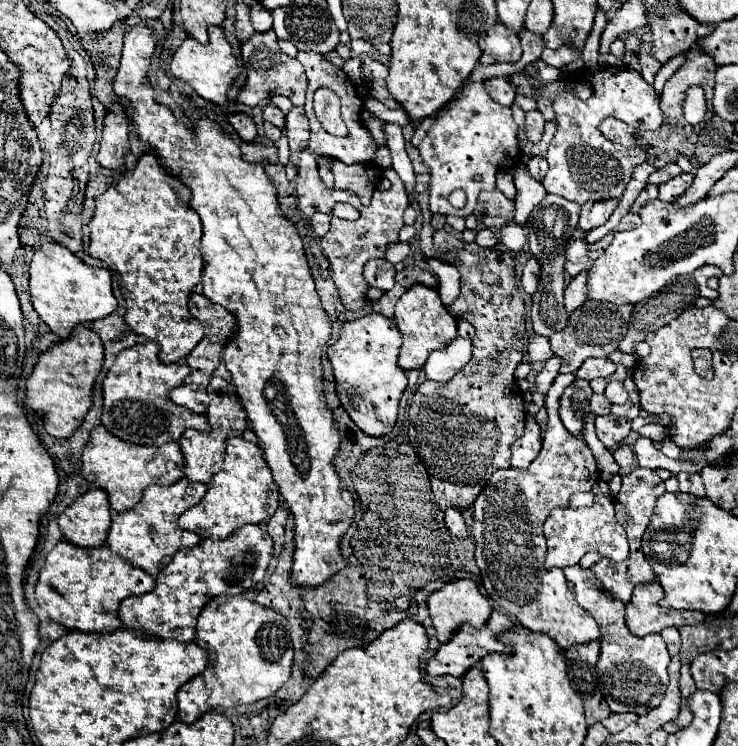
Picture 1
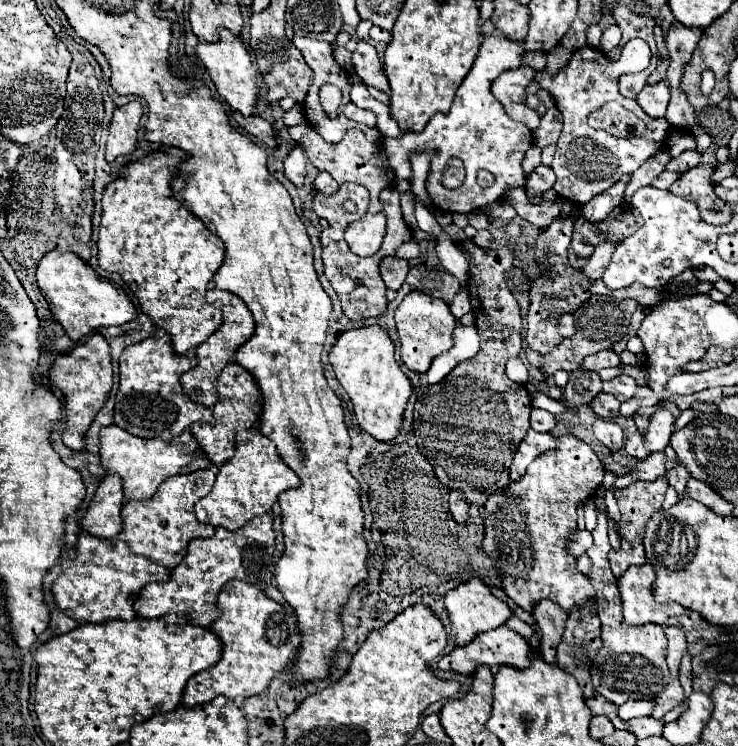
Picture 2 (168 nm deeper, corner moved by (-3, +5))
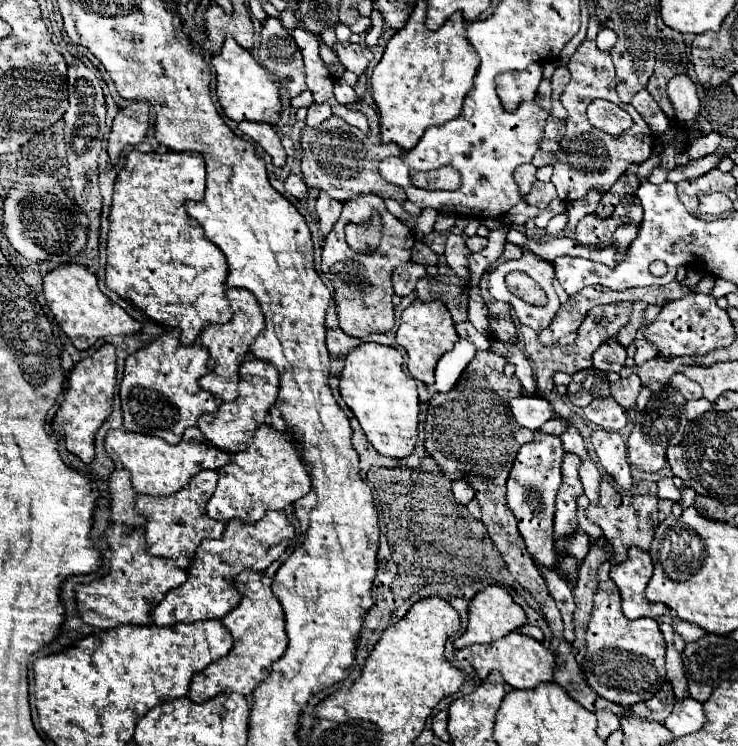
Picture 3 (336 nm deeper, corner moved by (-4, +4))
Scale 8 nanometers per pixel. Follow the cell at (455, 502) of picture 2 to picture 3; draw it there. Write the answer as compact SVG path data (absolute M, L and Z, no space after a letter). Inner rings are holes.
M453 482L453 496L459 504L467 506L475 498L475 492L467 482Z

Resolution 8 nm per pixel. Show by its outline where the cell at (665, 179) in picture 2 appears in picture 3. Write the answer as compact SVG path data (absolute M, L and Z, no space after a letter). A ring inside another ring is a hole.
M709 154L705 158L699 158L699 160L693 160L693 162L687 162L683 166L677 166L669 172L667 180L669 182L681 182L681 180L691 180L691 178L697 178L701 174L707 174L711 168L715 168L721 160L721 154Z

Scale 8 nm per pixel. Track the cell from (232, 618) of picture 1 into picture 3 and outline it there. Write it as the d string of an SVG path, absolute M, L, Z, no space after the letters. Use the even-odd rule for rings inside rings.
M241 572L233 582L233 588L239 590L241 602L221 620L235 640L233 648L227 656L209 664L209 668L193 676L187 694L187 698L193 702L205 702L215 698L217 694L233 694L233 692L241 696L251 696L255 686L269 676L271 664L279 660L287 650L289 640L285 632L285 614L279 600L273 596L269 582L265 584L259 574Z

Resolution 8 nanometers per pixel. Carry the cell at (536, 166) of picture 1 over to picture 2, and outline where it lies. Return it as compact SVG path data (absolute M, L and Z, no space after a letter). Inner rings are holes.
M544 165L536 167L536 171L532 175L528 175L528 183L526 183L528 201L534 205L540 203L542 195L554 187L554 181L556 181L556 175L550 167L544 167Z

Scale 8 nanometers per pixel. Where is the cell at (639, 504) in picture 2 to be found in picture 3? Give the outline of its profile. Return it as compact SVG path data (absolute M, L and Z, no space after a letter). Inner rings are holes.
M607 480L601 482L599 506L589 504L587 518L601 526L603 536L611 544L611 548L613 548L611 564L625 562L631 546L639 546L639 548L645 546L647 548L647 542L653 540L653 530L655 530L655 522L657 522L657 502L659 502L659 498L653 494L633 496L633 494L625 494L621 490L615 490Z

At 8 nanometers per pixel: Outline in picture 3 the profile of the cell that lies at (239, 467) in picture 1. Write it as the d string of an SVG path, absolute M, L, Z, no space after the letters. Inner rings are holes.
M263 424L255 430L253 444L247 450L233 454L229 464L219 470L217 488L207 502L207 516L221 522L241 520L251 524L257 522L267 510L283 510L303 498L309 490L311 480L289 436Z

